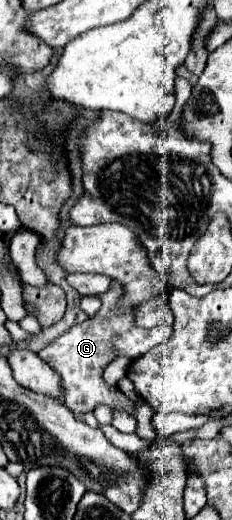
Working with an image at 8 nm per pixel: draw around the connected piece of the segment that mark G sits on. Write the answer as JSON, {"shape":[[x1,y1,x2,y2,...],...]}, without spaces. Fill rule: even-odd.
{"shape":[[113,280,109,286,109,292,101,294,103,306,93,318,87,318,81,324,71,326,63,336,55,338,51,344,47,344,41,352,39,358,47,362,59,376,61,384,65,390,65,404,77,418,81,418,85,412,93,412,99,404,105,404,113,410,135,414,135,402,131,402,119,388,107,386,103,380,103,370,107,364,111,364,119,356,129,356,129,354,143,354,149,352,153,346,161,344,171,336,169,330,157,330,157,328,137,328,133,324,133,312,137,306,119,306,119,300,123,298,125,288,121,282]]}

